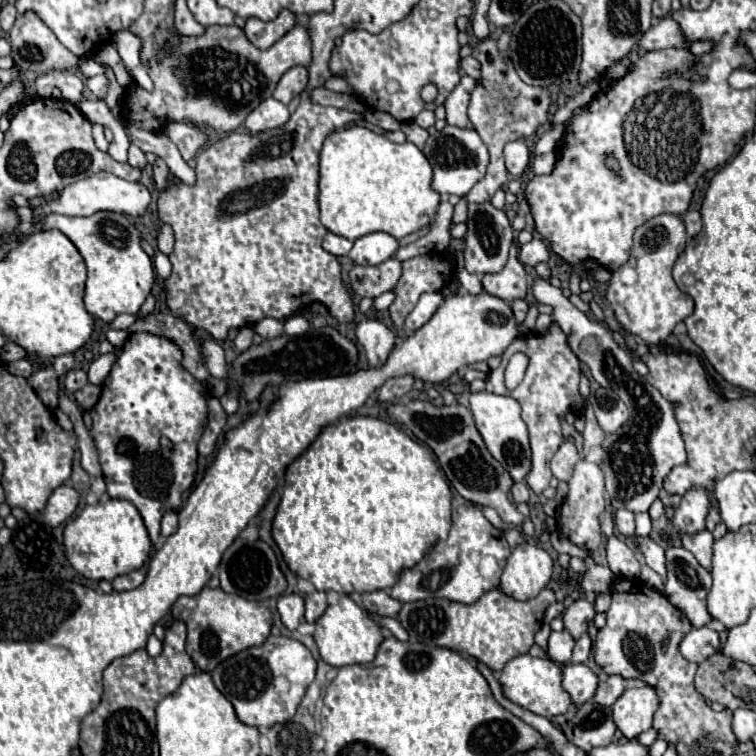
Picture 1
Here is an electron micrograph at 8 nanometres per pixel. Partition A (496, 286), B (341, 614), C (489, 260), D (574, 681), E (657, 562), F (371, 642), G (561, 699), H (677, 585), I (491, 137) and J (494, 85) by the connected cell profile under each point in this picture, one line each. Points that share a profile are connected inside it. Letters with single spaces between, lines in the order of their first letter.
A
B F
C
D
E
G
H
I J

